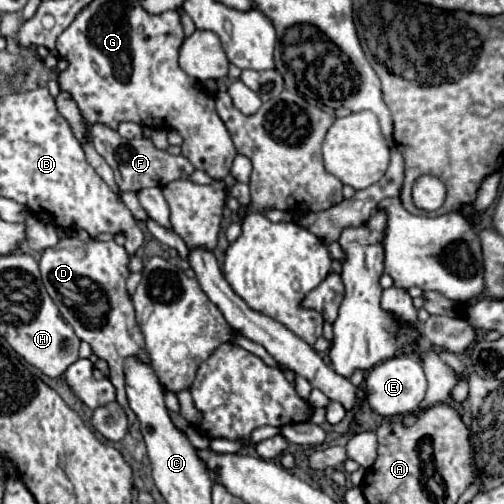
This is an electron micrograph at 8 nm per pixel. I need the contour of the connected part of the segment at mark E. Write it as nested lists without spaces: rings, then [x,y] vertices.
[[[401,355],[401,357],[391,357],[375,365],[369,371],[365,389],[367,389],[367,401],[375,413],[379,413],[381,417],[395,417],[395,415],[407,415],[417,411],[427,391],[427,379],[425,379],[421,361]]]

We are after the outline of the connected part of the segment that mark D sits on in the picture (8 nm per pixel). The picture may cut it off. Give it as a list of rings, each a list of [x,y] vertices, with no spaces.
[[[65,237],[55,247],[45,249],[43,257],[39,261],[43,285],[49,293],[49,297],[59,307],[63,319],[73,327],[75,335],[81,341],[87,341],[99,359],[107,361],[109,381],[113,383],[113,387],[117,391],[117,403],[121,407],[125,407],[133,419],[133,413],[129,411],[127,397],[125,397],[125,359],[137,357],[145,365],[151,365],[151,359],[149,359],[149,353],[145,349],[145,337],[141,333],[141,327],[135,321],[135,307],[133,307],[131,295],[125,287],[125,283],[131,275],[127,265],[129,265],[129,253],[125,251],[123,245],[117,245],[115,241],[79,241],[73,237]]]

